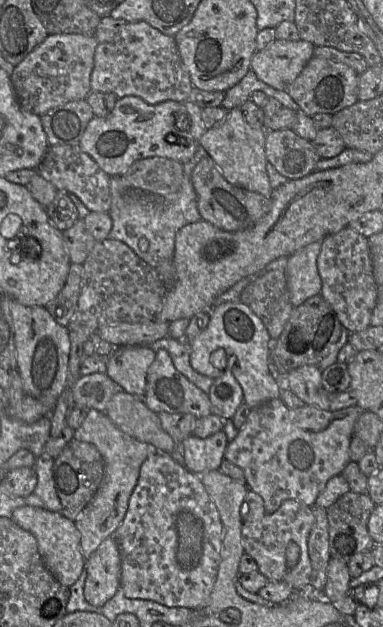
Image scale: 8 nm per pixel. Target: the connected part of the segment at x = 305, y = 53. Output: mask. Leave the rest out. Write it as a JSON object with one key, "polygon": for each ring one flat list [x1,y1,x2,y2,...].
{"polygon":[[276,38,251,59,251,69,269,86,287,91,313,57,315,45,309,41]]}

